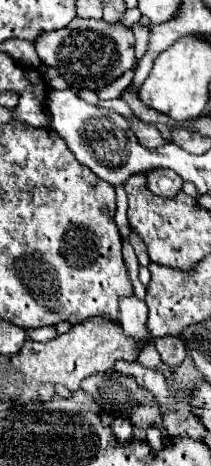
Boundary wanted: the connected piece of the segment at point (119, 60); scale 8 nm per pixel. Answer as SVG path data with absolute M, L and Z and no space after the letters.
M75 17L67 27L49 31L37 37L35 41L37 55L47 67L59 69L61 77L73 85L73 89L101 89L115 79L119 79L125 71L135 67L135 39L133 31L125 25L111 25L103 19L81 19Z

